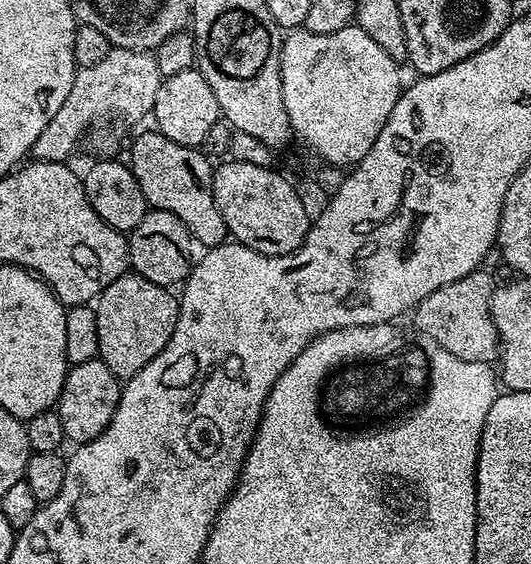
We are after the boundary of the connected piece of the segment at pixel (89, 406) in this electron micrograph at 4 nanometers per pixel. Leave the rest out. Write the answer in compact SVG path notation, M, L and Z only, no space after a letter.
M99 357L72 366L64 381L60 401L54 407L60 416L65 439L69 443L76 442L72 444L93 442L110 424L120 403L121 389L121 379L114 372L110 372L110 368L106 368L106 364Z

